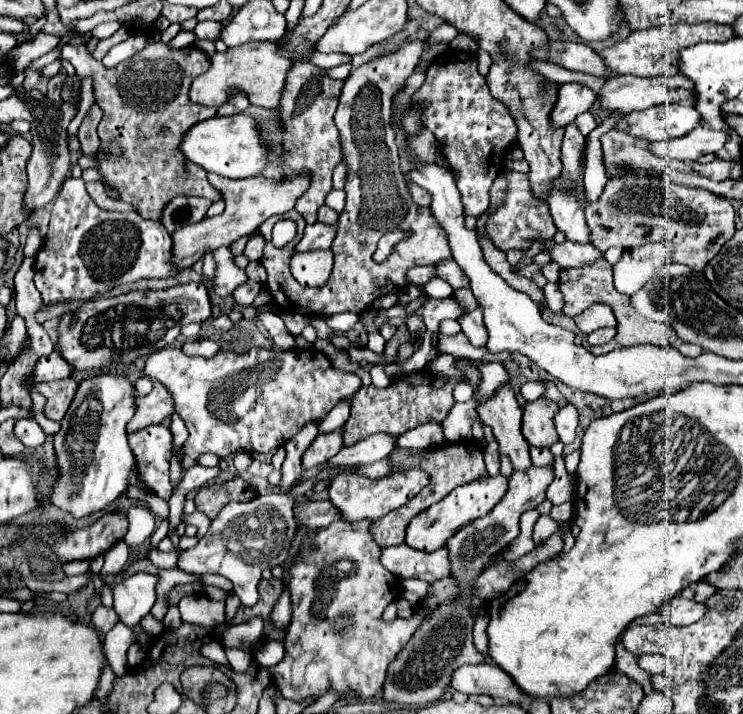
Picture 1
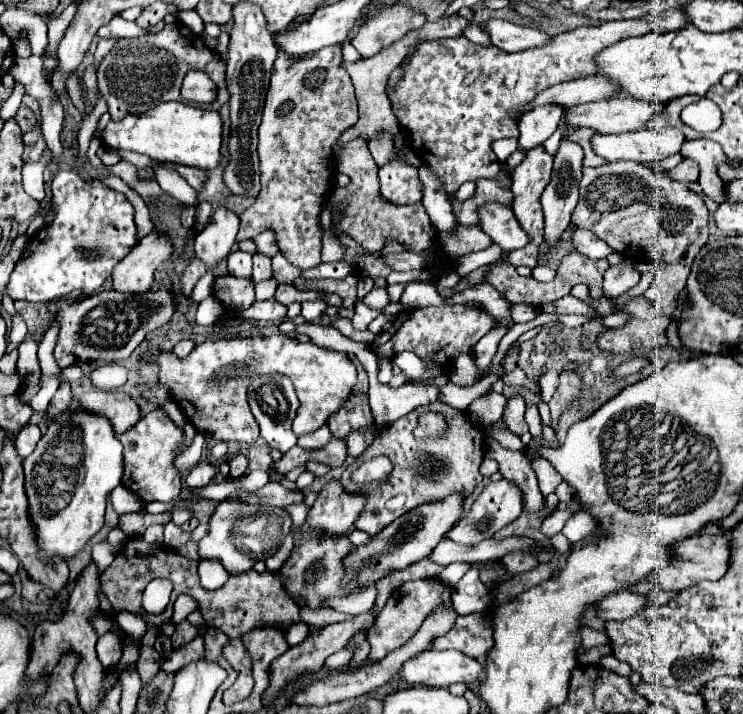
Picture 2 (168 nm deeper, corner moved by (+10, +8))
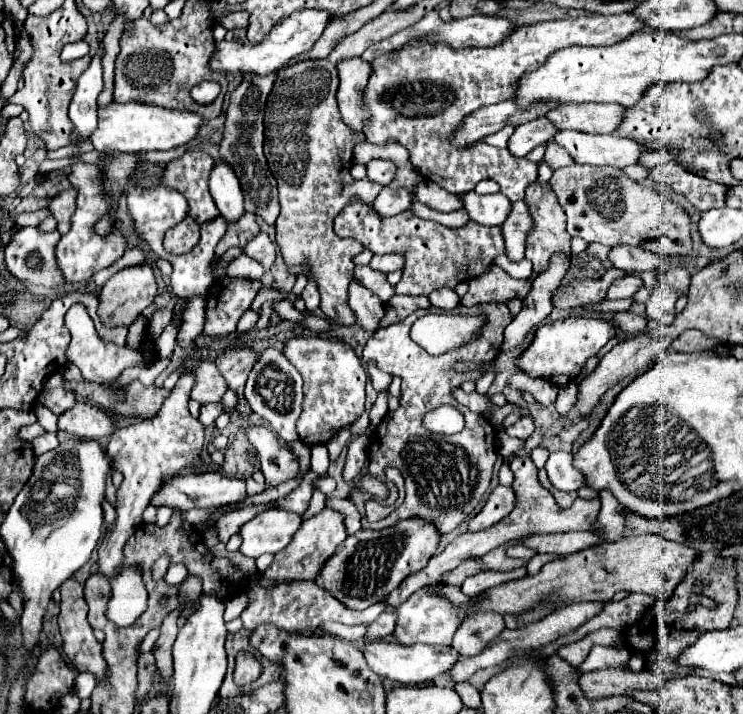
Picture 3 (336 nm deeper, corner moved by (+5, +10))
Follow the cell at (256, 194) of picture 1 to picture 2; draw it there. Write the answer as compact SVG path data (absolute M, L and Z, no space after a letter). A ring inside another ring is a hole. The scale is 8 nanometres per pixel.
M154 231L146 235L140 245L114 267L112 289L122 293L146 293L152 289L154 271L172 255L172 247L166 239L156 235Z

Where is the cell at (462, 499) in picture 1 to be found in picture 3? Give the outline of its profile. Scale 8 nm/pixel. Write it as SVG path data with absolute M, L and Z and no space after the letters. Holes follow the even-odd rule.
M411 517L399 521L399 525L381 531L359 531L349 535L335 551L335 555L325 563L315 583L327 589L335 599L339 599L349 609L365 609L373 603L383 601L391 589L395 589L403 577L423 569L427 561L437 551L441 535L437 527L421 517Z

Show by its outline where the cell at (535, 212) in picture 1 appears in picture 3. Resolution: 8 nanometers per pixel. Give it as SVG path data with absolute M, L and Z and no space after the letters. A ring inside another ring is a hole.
M421 181L417 187L415 187L415 195L421 203L437 209L437 211L459 211L463 209L463 201L459 195L453 195L453 193L447 193L445 189L439 189L439 185L431 185L429 181Z

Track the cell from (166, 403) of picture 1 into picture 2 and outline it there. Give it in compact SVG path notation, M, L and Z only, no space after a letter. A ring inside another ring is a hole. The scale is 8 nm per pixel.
M88 391L78 399L78 405L74 405L74 407L106 417L118 435L122 431L128 431L140 419L138 403L132 397L128 397L126 393Z

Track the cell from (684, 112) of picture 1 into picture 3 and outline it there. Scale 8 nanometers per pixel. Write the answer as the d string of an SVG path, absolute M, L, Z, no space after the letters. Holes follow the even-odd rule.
M565 103L547 113L557 129L583 133L613 133L625 119L625 107L619 103Z

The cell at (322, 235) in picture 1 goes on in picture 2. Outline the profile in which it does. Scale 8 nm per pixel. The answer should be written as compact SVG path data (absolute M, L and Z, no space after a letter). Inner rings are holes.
M272 231L258 233L252 241L256 243L256 253L264 253L268 257L274 257L278 253L278 245L276 245L276 239L274 239Z

